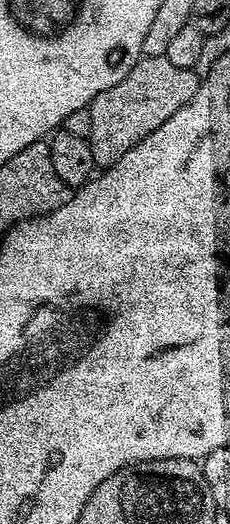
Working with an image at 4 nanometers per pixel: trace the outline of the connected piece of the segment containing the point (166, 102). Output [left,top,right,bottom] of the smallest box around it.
[89,56,200,169]

